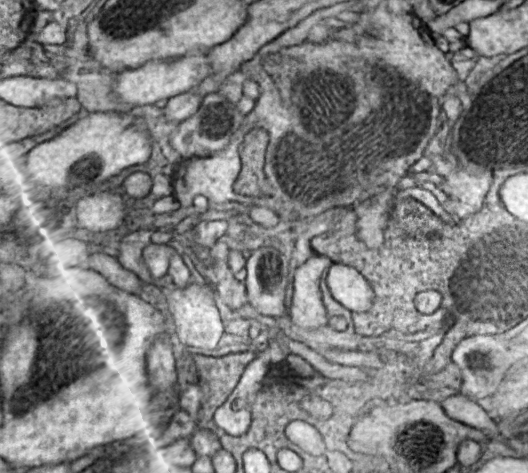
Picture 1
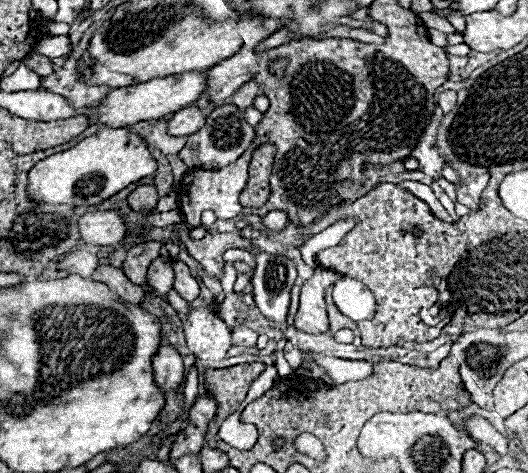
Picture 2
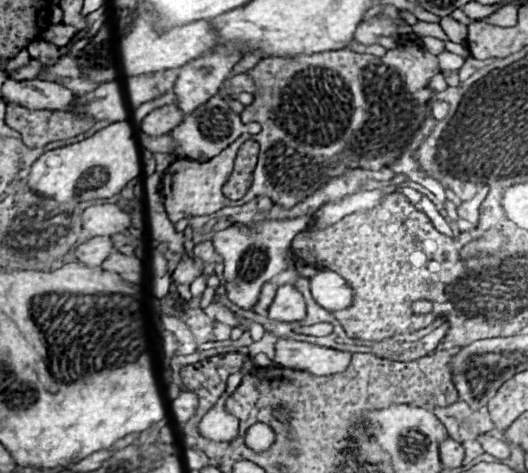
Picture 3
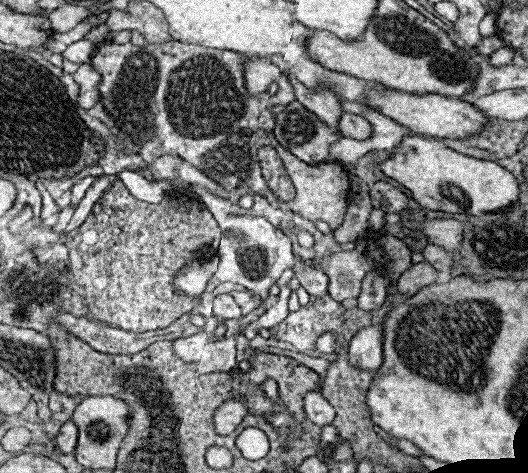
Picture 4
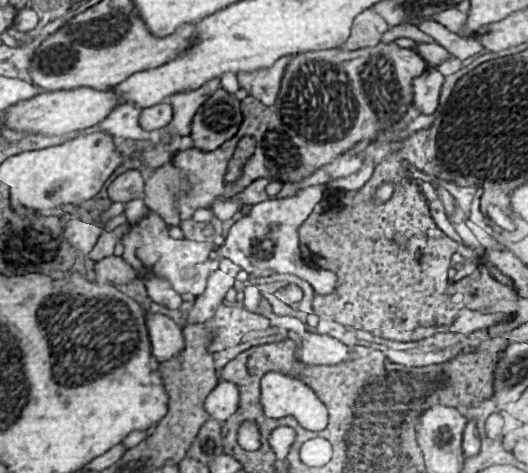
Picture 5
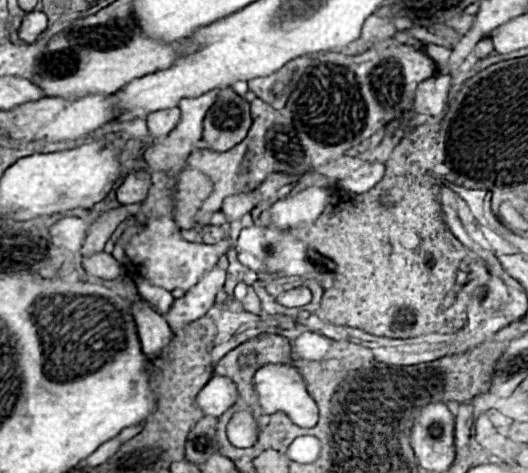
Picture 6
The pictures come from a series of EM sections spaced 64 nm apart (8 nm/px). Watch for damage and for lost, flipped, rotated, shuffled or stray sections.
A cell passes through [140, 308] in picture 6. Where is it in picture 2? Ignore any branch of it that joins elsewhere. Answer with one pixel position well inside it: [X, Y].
[167, 363]

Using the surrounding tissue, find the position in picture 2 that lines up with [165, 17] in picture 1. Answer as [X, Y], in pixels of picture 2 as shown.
[172, 30]

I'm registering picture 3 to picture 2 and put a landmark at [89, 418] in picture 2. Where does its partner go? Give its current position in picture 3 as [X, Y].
[101, 406]

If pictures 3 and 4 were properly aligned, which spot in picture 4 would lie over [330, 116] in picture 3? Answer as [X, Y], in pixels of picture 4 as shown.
[189, 106]

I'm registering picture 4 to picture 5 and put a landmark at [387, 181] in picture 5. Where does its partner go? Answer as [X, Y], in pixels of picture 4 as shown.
[132, 176]

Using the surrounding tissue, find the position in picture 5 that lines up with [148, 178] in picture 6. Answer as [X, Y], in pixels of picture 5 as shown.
[138, 175]

